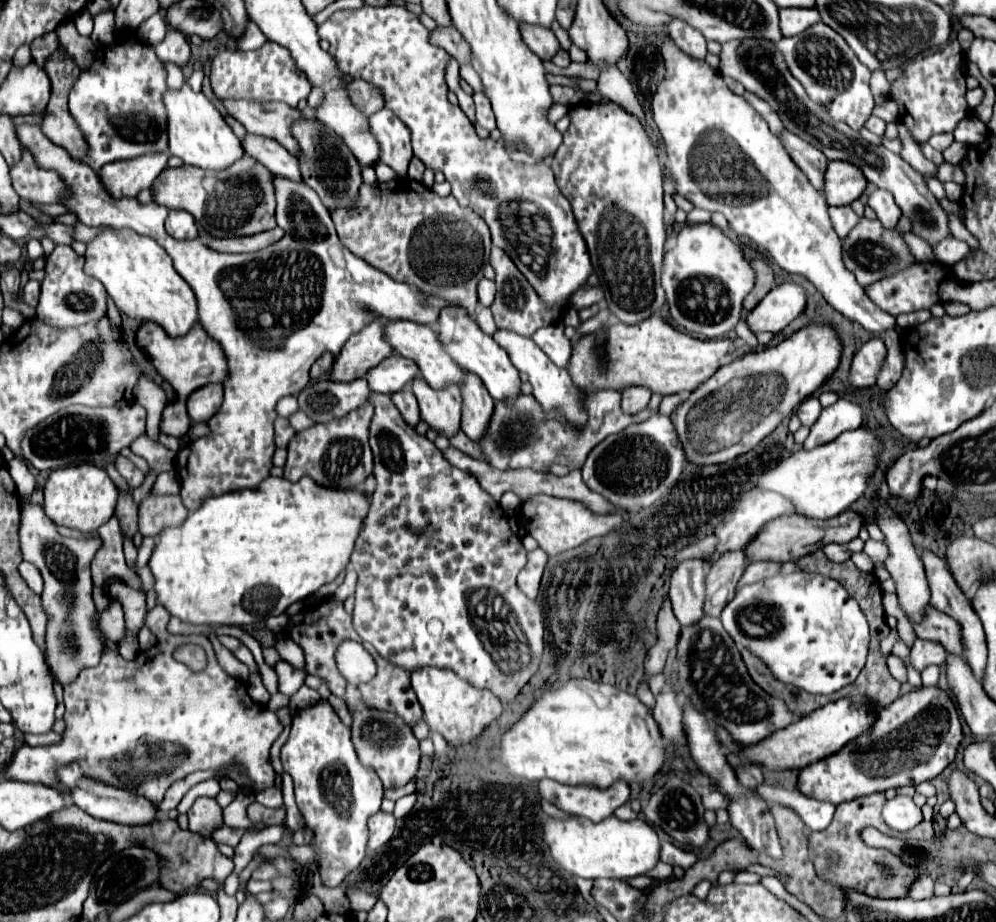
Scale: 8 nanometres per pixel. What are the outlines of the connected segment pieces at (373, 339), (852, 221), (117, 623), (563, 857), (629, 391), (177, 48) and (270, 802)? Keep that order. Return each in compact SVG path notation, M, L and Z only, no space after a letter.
M371 321L371 325L365 325L355 333L355 337L351 337L351 341L347 341L347 345L343 345L329 371L329 381L347 383L365 377L371 367L379 365L379 361L391 353L393 349L389 343L383 341L383 325L379 321Z
M829 207L829 217L833 221L833 229L841 239L847 237L847 233L861 221L861 217L855 215L851 207Z
M111 599L109 607L101 613L101 623L99 623L101 631L105 633L105 637L113 643L119 643L125 635L125 619L123 619L123 607L119 601Z
M615 815L593 823L583 817L573 817L569 821L547 819L543 823L543 839L551 847L555 861L575 877L637 877L645 875L659 863L661 843L657 831L643 819L619 821Z
M627 387L621 395L623 395L623 399L621 399L623 411L631 413L631 415L643 411L651 399L651 391L645 387Z
M167 31L163 43L155 45L153 47L157 57L163 61L163 63L175 63L179 67L185 67L191 59L191 47L189 47L189 41L185 39L185 35L181 33L175 33L175 31Z
M273 785L269 789L265 789L263 793L257 793L255 799L265 805L265 807L271 807L271 809L279 809L283 807L283 793L281 793L281 785Z

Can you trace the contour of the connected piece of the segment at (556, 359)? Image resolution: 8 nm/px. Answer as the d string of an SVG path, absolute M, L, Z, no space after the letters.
M549 325L543 329L537 329L531 337L557 367L567 367L571 357L571 339L563 335L563 325Z

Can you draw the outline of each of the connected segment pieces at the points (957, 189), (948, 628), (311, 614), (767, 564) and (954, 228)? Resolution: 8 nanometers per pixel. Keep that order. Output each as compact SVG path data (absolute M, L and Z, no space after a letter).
M953 181L943 182L943 187L946 192L946 198L950 201L958 201L963 194L963 187Z
M927 607L927 617L923 623L915 625L915 633L921 639L941 643L947 653L963 653L963 637L959 637L959 625L955 625L955 619L947 617L945 613L939 613L933 607Z
M323 601L321 605L309 609L303 609L299 615L291 617L287 623L287 629L283 631L285 635L289 635L293 641L297 641L305 653L305 669L309 675L317 675L329 681L329 689L333 695L343 697L345 693L345 685L347 681L341 677L341 673L337 671L337 663L335 663L335 651L337 647L347 641L353 639L357 643L363 643L363 639L355 633L353 623L351 623L351 615L345 613L341 603L333 603L333 601Z
M771 561L749 563L749 565L747 565L747 571L745 571L743 577L739 579L737 591L739 591L743 585L751 585L751 583L755 583L755 581L765 581L767 577L777 575L777 571L779 571L779 563L771 563Z
M949 215L949 227L951 227L951 233L957 237L957 239L961 239L961 241L965 241L971 249L975 247L979 247L979 243L977 243L977 239L965 229L965 225L955 217L955 215Z

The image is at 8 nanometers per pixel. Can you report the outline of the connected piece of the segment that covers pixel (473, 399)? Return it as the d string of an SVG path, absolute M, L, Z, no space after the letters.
M467 373L467 381L463 381L461 393L463 393L463 421L461 431L471 437L473 441L479 441L489 425L493 405L495 401L473 373Z

